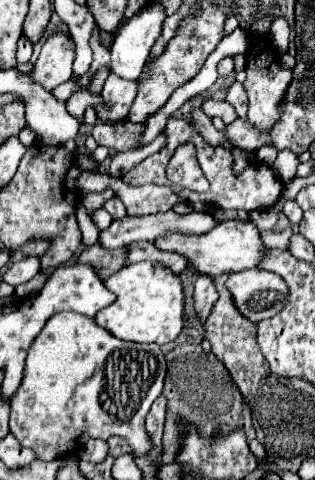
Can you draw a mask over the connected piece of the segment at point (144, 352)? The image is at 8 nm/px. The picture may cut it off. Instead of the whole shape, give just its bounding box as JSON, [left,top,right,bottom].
[10,312,166,462]

